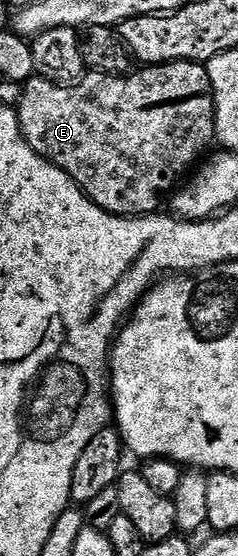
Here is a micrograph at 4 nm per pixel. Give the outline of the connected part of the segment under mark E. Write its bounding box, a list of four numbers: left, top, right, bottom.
[18,59,216,217]

